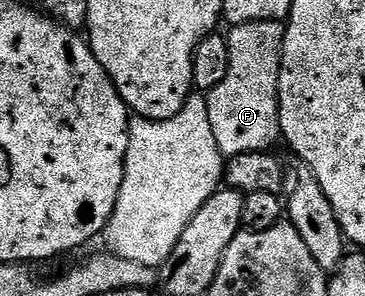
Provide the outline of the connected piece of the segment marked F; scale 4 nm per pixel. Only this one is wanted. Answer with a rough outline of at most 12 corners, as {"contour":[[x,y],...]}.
{"contour":[[285,24],[227,32],[230,69],[207,92],[226,157],[281,142]]}

